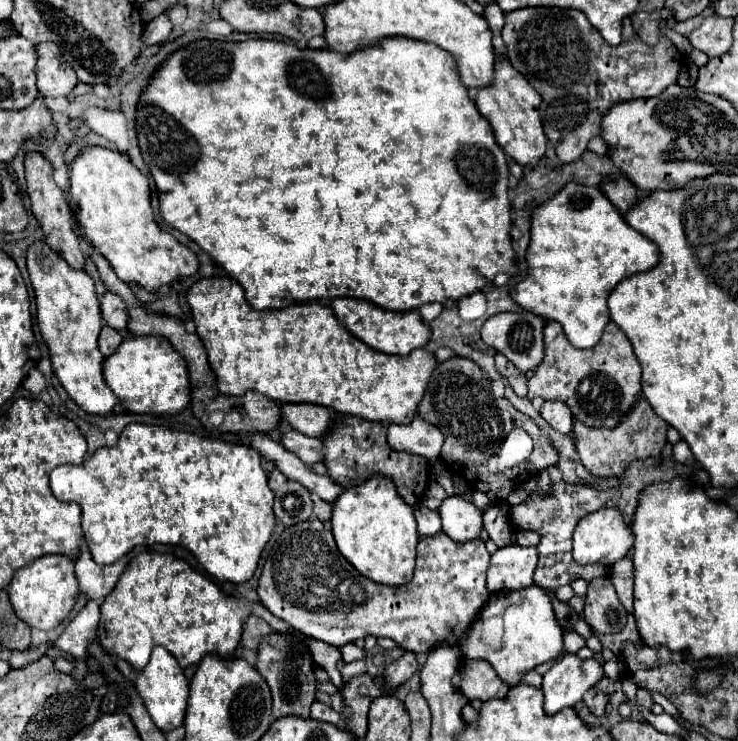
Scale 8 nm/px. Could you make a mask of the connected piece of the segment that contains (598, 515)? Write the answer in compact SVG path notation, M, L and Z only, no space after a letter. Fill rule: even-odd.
M598 509L590 515L586 515L580 525L574 531L574 561L578 565L594 565L600 563L604 567L612 567L616 561L620 561L628 549L632 547L632 531L626 527L622 515L618 509Z

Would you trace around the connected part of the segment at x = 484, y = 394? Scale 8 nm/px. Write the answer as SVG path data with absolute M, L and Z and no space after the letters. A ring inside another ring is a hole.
M452 357L448 361L438 363L428 381L426 393L418 405L418 415L442 431L444 447L440 459L444 461L446 469L464 477L474 487L480 487L482 483L482 493L486 493L490 501L506 499L508 493L522 485L526 479L556 465L558 461L558 453L552 447L552 441L538 429L538 425L524 413L514 409L514 405L510 405L508 399L494 397L490 381L482 375L480 367L464 357ZM514 427L522 427L534 439L530 463L520 463L512 469L506 469L500 475L488 473L488 459L502 447L506 435Z

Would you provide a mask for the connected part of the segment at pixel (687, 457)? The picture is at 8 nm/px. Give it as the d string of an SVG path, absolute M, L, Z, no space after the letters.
M678 441L678 443L674 445L674 459L676 459L678 463L690 463L690 465L694 465L694 455L692 455L690 447L688 447L684 441Z

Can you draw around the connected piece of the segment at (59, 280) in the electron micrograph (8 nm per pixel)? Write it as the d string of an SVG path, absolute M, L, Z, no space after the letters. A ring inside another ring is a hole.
M36 241L28 247L26 265L36 293L38 327L50 351L54 375L60 379L62 387L76 401L76 405L86 413L112 413L118 399L102 379L104 355L98 351L96 343L102 329L102 319L92 277L86 271L70 269L68 263L58 253L50 251L44 241Z

